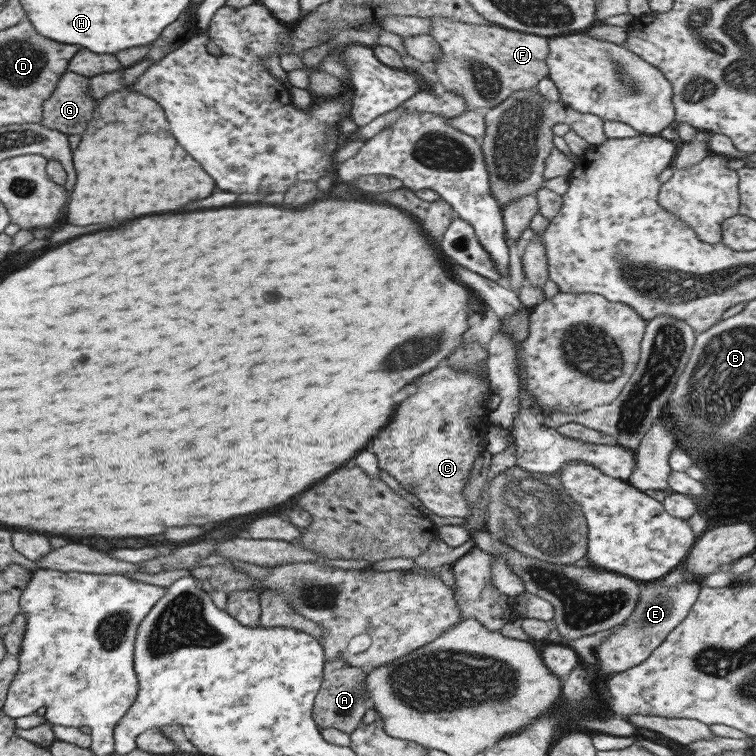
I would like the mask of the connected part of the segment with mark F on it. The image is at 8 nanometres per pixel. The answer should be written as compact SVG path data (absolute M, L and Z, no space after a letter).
M429 17L431 27L429 36L436 40L441 55L431 62L434 79L439 81L445 90L453 91L465 99L471 108L491 108L519 89L533 89L537 81L548 76L545 57L547 57L547 38L537 35L509 31L498 25L477 25L449 19L449 17Z

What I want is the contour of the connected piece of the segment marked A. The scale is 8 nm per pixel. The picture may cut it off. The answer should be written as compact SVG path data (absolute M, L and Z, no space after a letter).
M343 660L324 662L322 683L313 701L311 716L318 729L335 728L345 734L355 731L361 717L369 707L367 688L365 688L367 670L360 666L347 665Z

